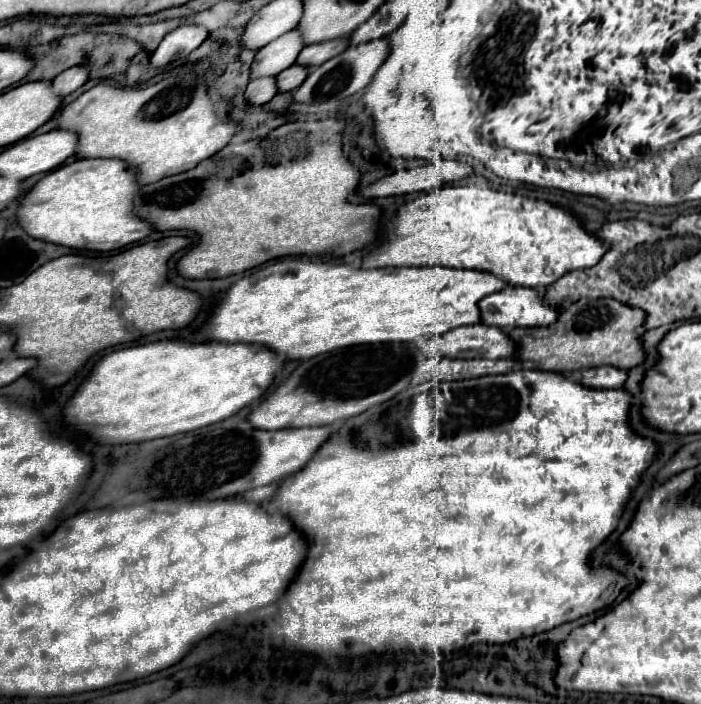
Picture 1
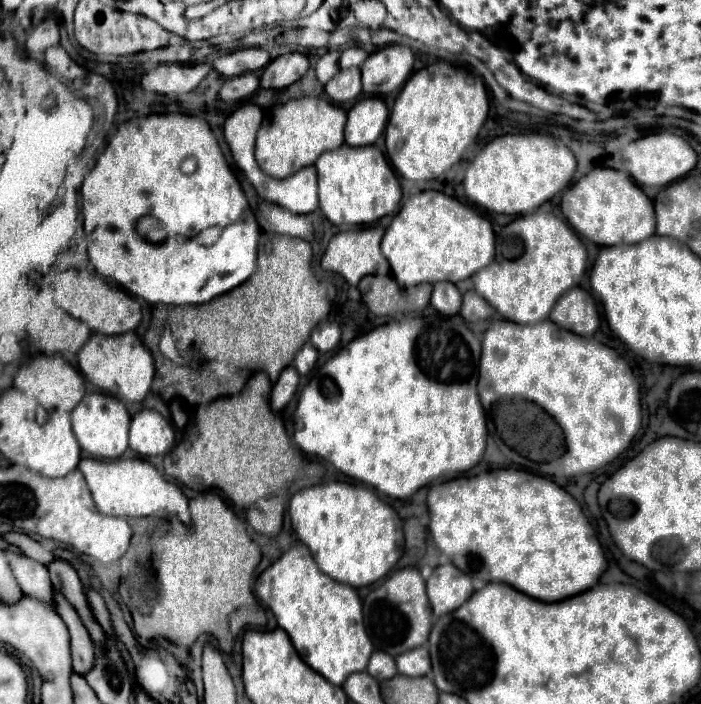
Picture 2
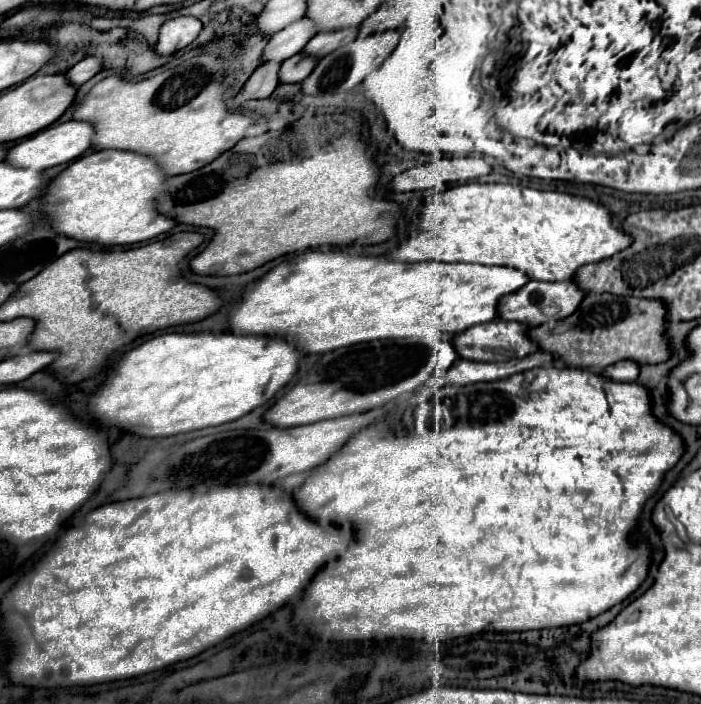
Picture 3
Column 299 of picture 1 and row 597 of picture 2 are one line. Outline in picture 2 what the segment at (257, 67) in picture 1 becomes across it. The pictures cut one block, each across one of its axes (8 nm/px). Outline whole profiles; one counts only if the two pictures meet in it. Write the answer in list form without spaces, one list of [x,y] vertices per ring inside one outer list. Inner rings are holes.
[[[6,552],[6,558],[24,594],[36,596],[36,600],[44,600],[44,604],[50,604],[50,608],[56,608],[52,600],[54,586],[50,582],[48,568],[28,556],[16,556],[12,552]]]

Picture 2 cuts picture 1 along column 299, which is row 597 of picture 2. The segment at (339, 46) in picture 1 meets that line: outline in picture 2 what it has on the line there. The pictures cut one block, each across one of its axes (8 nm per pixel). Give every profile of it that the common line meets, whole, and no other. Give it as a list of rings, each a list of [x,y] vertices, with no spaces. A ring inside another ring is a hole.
[[[54,592],[54,596],[56,596],[56,612],[64,620],[72,636],[72,668],[76,674],[86,676],[94,668],[94,662],[96,662],[92,638],[88,636],[88,630],[84,628],[80,616],[68,604],[68,600],[60,592]]]

